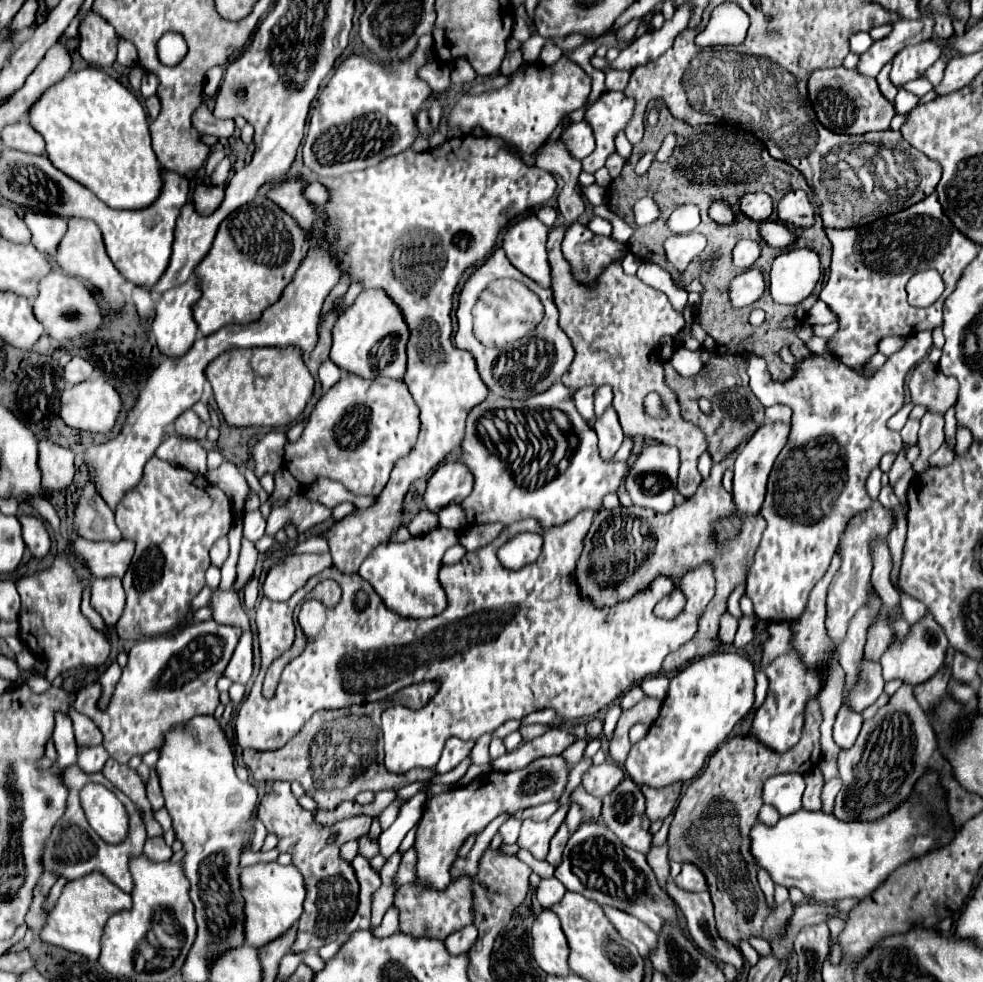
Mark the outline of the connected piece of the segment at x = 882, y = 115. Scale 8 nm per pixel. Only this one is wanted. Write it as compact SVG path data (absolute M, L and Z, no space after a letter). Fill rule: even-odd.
M819 68L807 80L809 102L817 114L817 120L835 134L867 134L877 130L889 130L895 106L877 88L875 78L865 78L855 70L839 68Z

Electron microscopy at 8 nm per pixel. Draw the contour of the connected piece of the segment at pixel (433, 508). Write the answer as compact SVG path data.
M449 462L441 464L431 478L423 494L423 504L429 512L439 512L451 502L461 502L469 496L473 488L473 476L467 472L465 464Z

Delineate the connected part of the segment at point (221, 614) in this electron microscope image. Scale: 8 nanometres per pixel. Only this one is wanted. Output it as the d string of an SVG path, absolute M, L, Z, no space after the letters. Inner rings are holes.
M215 590L213 598L211 598L211 606L213 606L215 622L227 624L227 626L237 626L243 632L249 630L249 618L247 618L247 612L239 600L239 594Z

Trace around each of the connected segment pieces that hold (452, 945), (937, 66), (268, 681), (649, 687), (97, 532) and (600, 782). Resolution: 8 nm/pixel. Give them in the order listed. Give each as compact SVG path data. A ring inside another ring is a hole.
M465 926L461 930L455 930L451 932L445 940L443 940L443 946L447 948L447 952L451 956L459 956L459 954L465 954L473 942L477 940L477 928L475 926Z
M939 58L927 72L925 72L925 76L929 78L929 82L933 84L933 86L939 86L941 84L941 80L943 80L943 74L945 74L945 60L943 58Z
M292 645L287 652L282 654L270 665L263 682L263 696L265 696L265 698L273 698L273 694L275 694L275 688L277 688L282 671L285 666L293 660L293 658L295 658L295 654L293 654Z
M657 674L657 676L645 678L645 682L641 682L641 688L645 690L647 696L665 696L667 686L669 686L669 678L665 674Z
M93 476L87 478L79 494L73 528L75 528L75 534L85 540L109 542L121 540L121 532L115 526L113 510L107 506L103 496L97 492Z
M603 762L601 766L591 766L591 770L583 776L583 786L589 794L597 798L605 798L613 792L625 778L625 772L615 762Z

